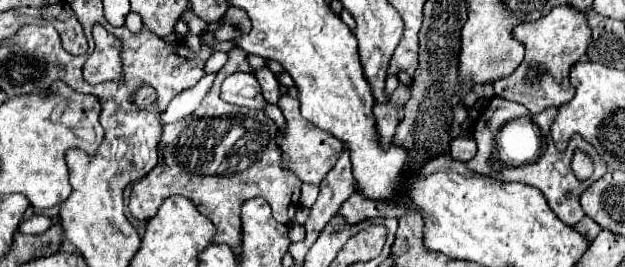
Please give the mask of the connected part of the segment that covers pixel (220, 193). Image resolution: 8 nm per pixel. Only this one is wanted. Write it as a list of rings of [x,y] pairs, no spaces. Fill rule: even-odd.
[[[232,48],[228,52],[228,60],[216,74],[214,86],[202,100],[200,108],[174,124],[162,124],[158,164],[148,176],[136,182],[130,192],[128,208],[136,220],[150,220],[166,196],[180,194],[192,200],[198,212],[212,220],[216,226],[216,234],[212,238],[214,244],[228,244],[236,248],[240,246],[242,202],[262,196],[268,198],[274,220],[280,224],[290,224],[294,218],[302,182],[280,166],[280,148],[276,144],[278,126],[272,120],[266,122],[264,112],[232,106],[218,96],[222,80],[234,72],[252,72],[250,64],[246,62],[246,52],[240,48]],[[220,124],[228,126],[220,130]]]

